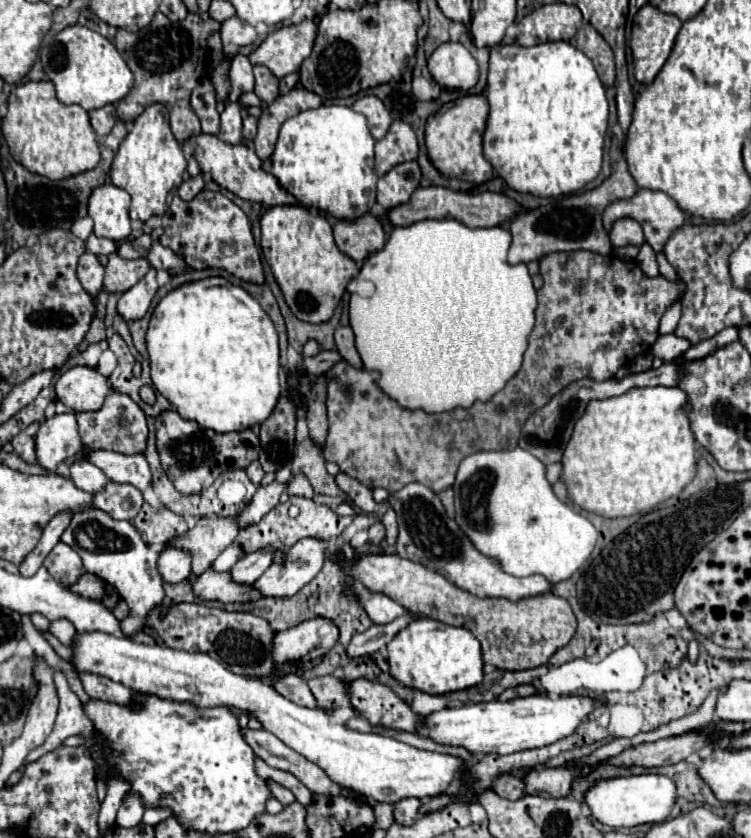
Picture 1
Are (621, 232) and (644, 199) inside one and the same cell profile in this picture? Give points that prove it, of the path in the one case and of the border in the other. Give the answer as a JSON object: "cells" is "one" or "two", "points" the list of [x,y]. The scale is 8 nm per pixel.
{"cells":"two","points":[[609,232],[611,231],[611,228],[618,219],[634,219],[634,221],[637,221],[642,226],[645,242]]}

